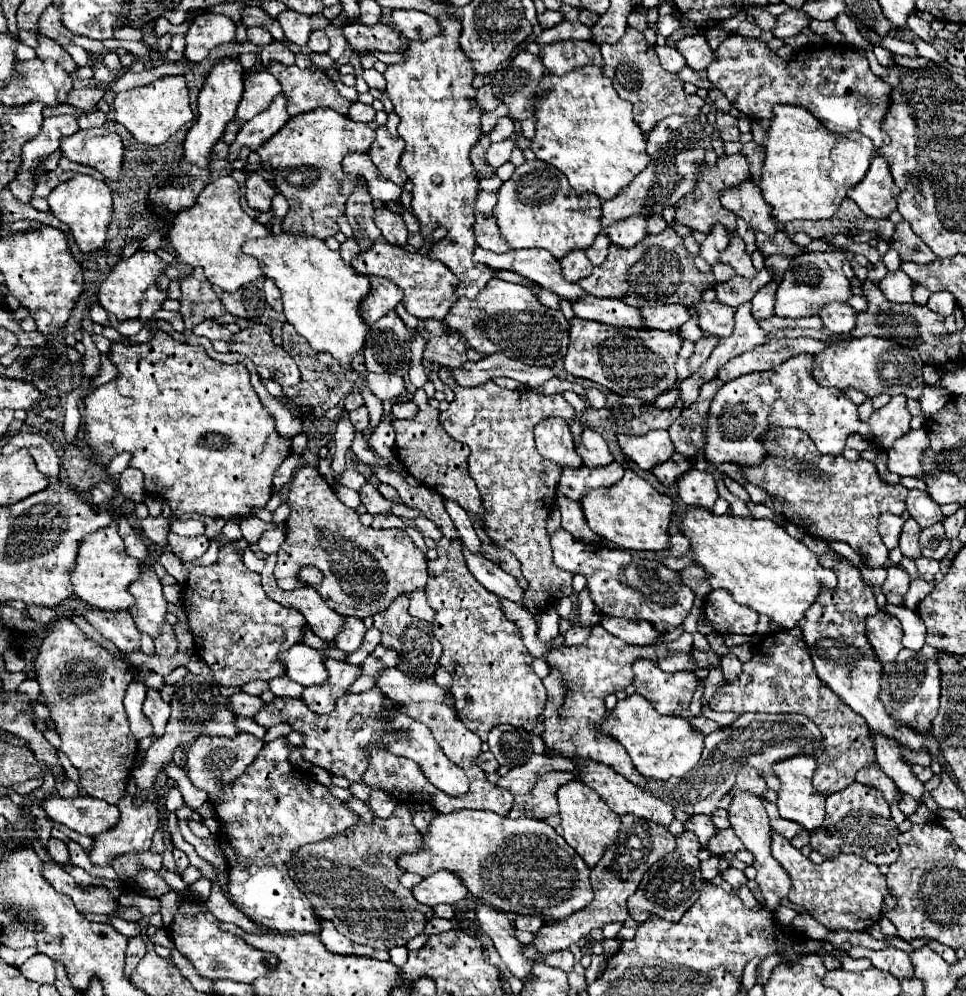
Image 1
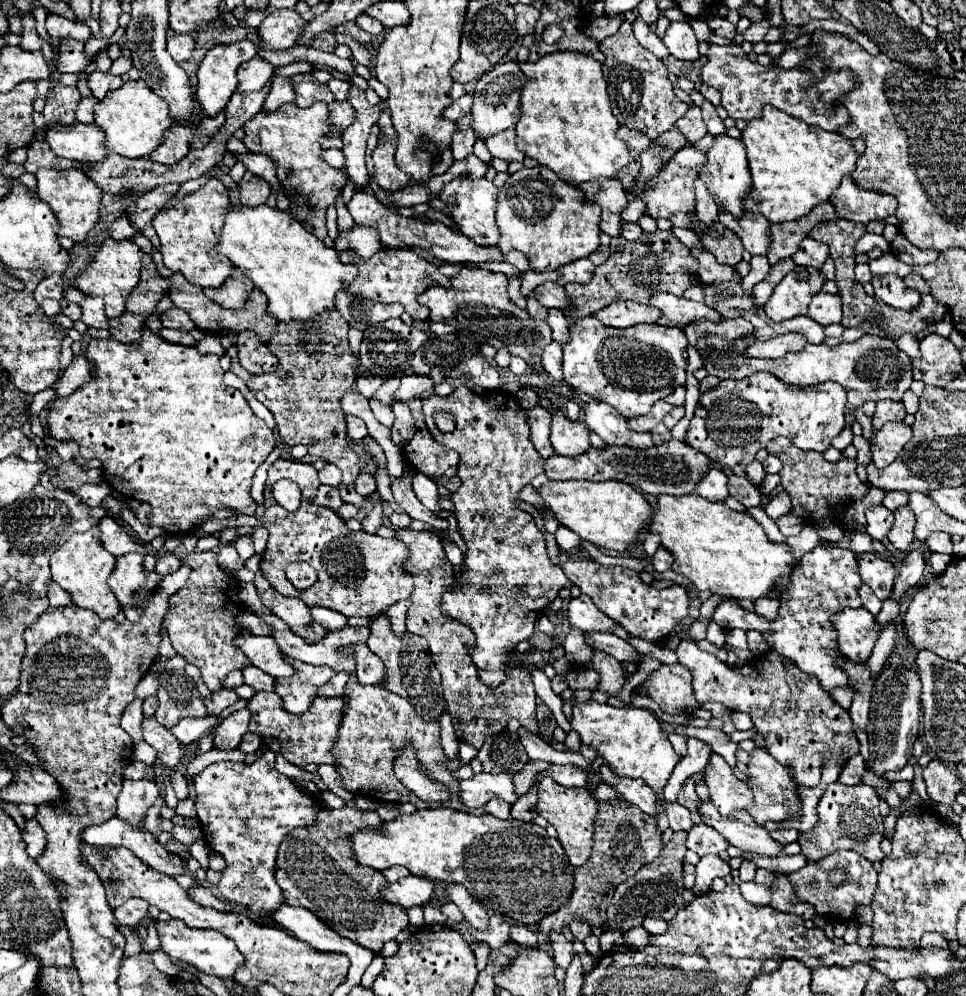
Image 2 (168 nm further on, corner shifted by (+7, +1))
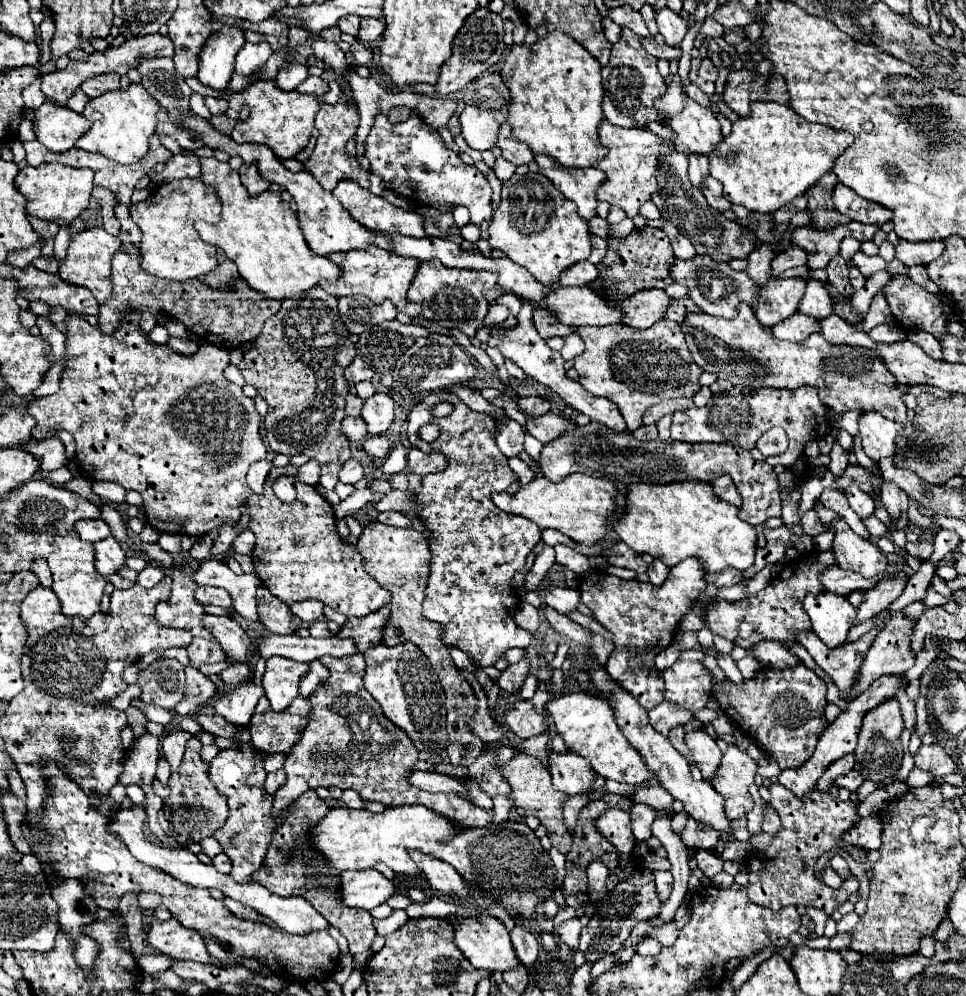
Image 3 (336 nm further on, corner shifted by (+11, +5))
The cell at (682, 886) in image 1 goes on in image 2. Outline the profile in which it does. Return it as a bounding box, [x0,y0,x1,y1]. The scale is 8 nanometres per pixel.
[607,832,687,932]

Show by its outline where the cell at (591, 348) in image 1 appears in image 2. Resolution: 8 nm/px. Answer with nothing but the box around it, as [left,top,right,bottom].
[563,316,685,418]

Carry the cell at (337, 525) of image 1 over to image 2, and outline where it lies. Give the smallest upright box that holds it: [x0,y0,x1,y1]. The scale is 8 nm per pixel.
[261,458,413,618]

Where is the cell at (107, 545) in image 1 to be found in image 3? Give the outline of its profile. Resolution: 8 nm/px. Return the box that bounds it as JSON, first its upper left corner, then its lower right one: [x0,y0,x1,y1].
[47,530,107,618]

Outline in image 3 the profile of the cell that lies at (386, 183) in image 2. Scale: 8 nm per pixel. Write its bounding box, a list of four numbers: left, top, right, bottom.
[365,112,493,226]

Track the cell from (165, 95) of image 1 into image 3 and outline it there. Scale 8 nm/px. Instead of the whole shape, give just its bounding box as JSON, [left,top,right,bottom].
[75,84,159,164]

